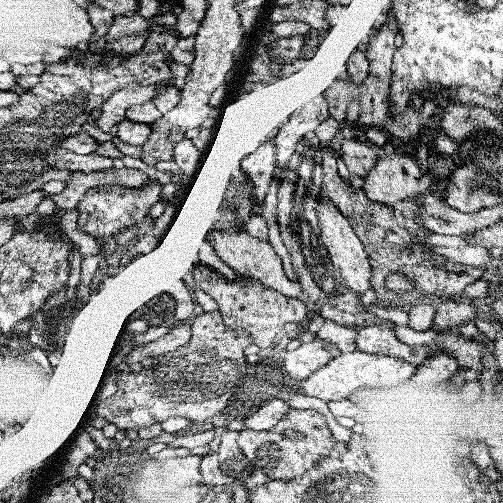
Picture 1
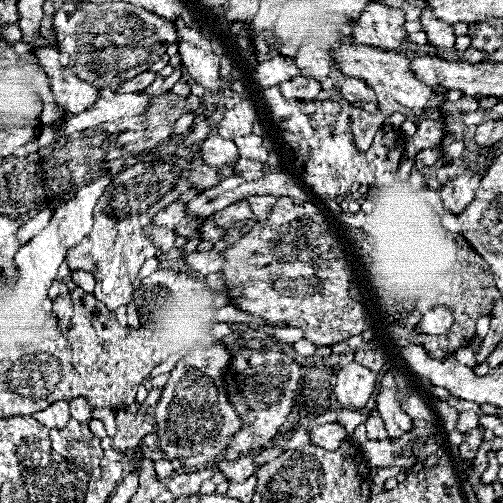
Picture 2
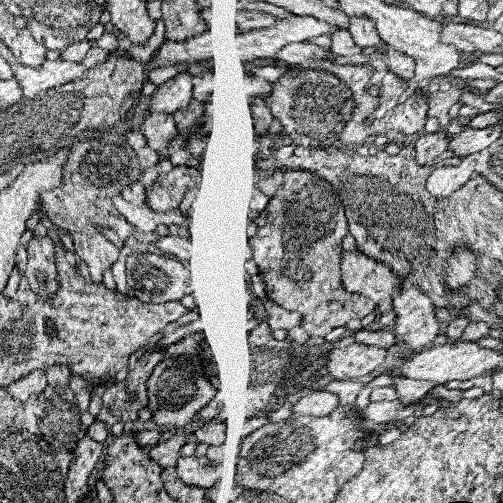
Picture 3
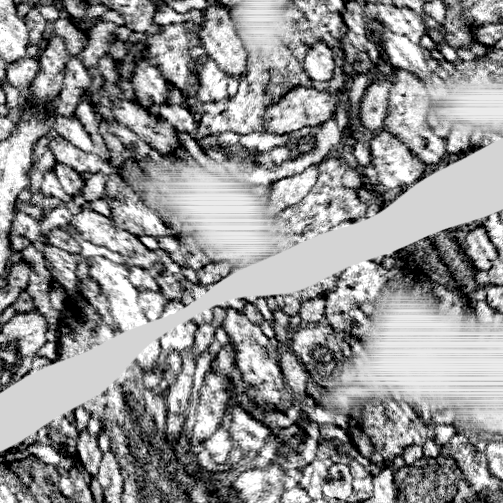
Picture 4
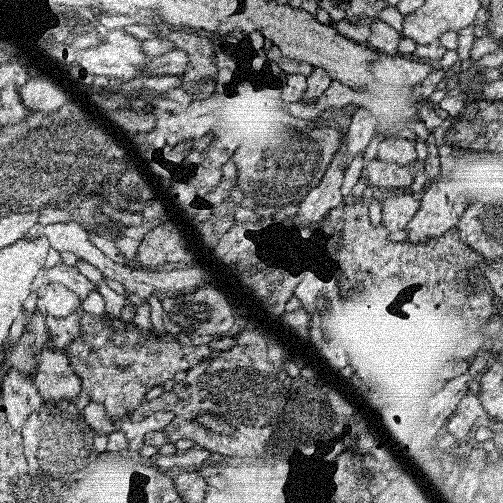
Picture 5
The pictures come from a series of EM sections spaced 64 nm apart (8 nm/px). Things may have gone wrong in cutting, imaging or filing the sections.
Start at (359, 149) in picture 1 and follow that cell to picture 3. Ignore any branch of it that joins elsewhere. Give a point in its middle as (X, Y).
(430, 147)

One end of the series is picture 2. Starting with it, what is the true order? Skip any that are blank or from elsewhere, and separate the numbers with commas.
2, 3, 5, 4, 1

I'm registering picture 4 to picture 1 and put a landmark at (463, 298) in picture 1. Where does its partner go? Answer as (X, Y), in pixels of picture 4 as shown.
(339, 12)

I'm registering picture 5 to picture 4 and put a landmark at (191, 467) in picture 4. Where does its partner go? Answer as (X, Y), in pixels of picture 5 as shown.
(82, 183)

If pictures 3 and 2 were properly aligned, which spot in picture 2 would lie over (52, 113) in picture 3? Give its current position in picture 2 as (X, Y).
(78, 154)

